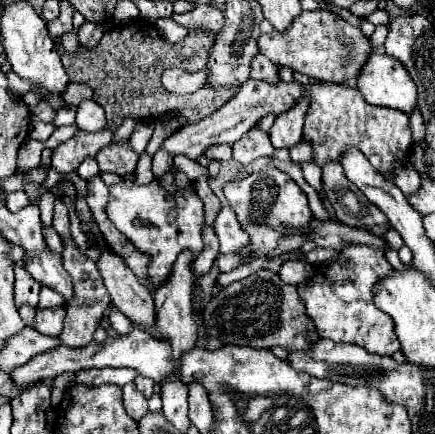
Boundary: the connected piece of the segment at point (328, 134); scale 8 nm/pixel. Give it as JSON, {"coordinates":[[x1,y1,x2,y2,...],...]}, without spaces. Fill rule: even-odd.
{"coordinates":[[317,82,311,86,311,106,305,118,303,138,313,144,315,162,319,166,329,160,339,160,347,146,357,146,387,180,391,180,391,166,407,160,411,152,409,116,405,112,371,106,357,88,347,88,341,84]]}

